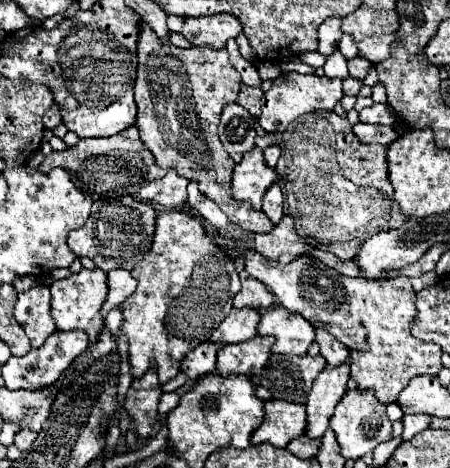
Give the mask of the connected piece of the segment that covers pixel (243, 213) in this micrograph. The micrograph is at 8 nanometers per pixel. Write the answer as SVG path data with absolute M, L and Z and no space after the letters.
M142 23L140 37L138 37L138 77L134 85L134 97L138 105L136 127L140 129L140 139L152 151L156 165L162 169L174 169L186 179L196 181L200 185L200 191L208 199L212 199L228 215L232 223L240 225L242 229L252 231L252 233L272 231L274 225L262 211L254 211L250 203L244 203L232 197L230 185L232 185L234 161L224 151L218 139L218 121L220 121L222 107L230 101L236 101L240 93L240 85L242 85L240 73L232 67L226 47L222 47L220 51L214 51L212 47L204 47L204 45L190 47L190 49L178 49L170 43L160 43L160 39L152 35L152 29L146 23Z

